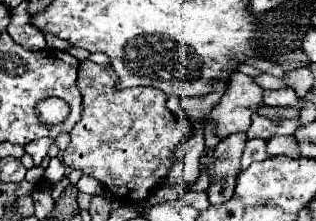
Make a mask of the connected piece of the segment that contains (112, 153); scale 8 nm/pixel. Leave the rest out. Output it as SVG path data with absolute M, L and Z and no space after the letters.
M91 60L81 62L77 86L83 94L83 116L71 130L71 144L65 150L63 162L69 168L81 170L83 174L99 180L107 188L107 192L111 192L119 200L141 202L167 178L169 168L177 160L175 150L193 132L193 126L189 120L177 118L167 110L167 94L159 92L157 88L119 88L117 82L119 78L115 76L115 70L111 70L111 66L99 66Z

